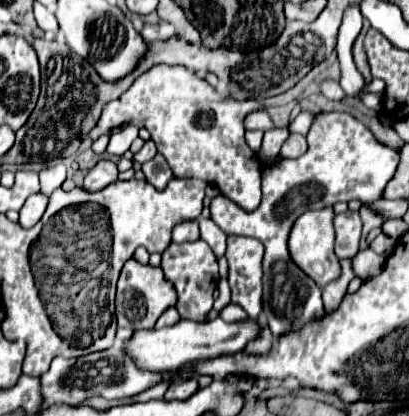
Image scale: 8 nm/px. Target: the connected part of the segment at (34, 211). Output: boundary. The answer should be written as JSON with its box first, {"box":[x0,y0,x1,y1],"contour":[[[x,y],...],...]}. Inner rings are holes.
{"box":[20,192,48,228],"contour":[[[42,192],[32,194],[32,196],[24,202],[24,206],[22,206],[22,210],[20,210],[20,226],[22,226],[22,228],[32,228],[34,224],[38,224],[40,218],[44,216],[46,206],[48,206],[48,196],[44,196]]]}

